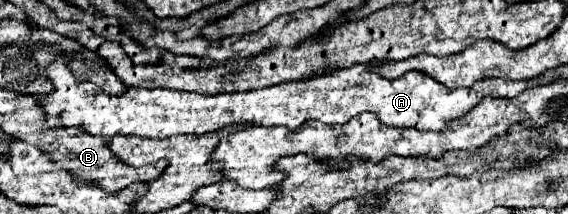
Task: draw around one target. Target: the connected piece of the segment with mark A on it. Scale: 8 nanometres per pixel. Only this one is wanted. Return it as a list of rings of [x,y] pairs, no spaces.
[[[55,58],[55,62],[45,70],[45,76],[49,82],[53,82],[53,92],[43,96],[41,106],[47,110],[47,122],[45,126],[77,126],[87,130],[93,136],[115,136],[115,134],[133,134],[141,138],[169,138],[175,134],[207,134],[221,130],[225,126],[233,124],[257,124],[257,126],[285,126],[285,128],[299,128],[307,120],[321,120],[323,124],[347,124],[353,116],[361,112],[373,112],[379,116],[379,120],[387,126],[399,126],[399,128],[417,128],[417,130],[443,130],[447,122],[453,122],[455,118],[461,118],[471,110],[475,104],[479,104],[481,98],[485,96],[495,96],[495,98],[515,98],[519,96],[527,86],[533,86],[531,80],[527,82],[507,82],[507,80],[485,80],[485,82],[475,82],[471,88],[457,88],[449,90],[441,82],[435,82],[433,78],[427,78],[427,74],[419,72],[407,72],[403,78],[391,82],[387,78],[381,78],[375,74],[373,64],[355,64],[345,70],[337,70],[333,74],[323,74],[323,76],[313,76],[309,80],[299,80],[299,82],[285,82],[283,86],[269,86],[261,90],[247,90],[247,92],[227,92],[227,94],[213,94],[213,96],[203,96],[203,94],[191,94],[191,92],[181,92],[181,90],[165,90],[165,88],[129,88],[127,94],[119,98],[111,98],[103,94],[95,84],[91,82],[77,82],[69,66],[65,66],[63,58]]]

